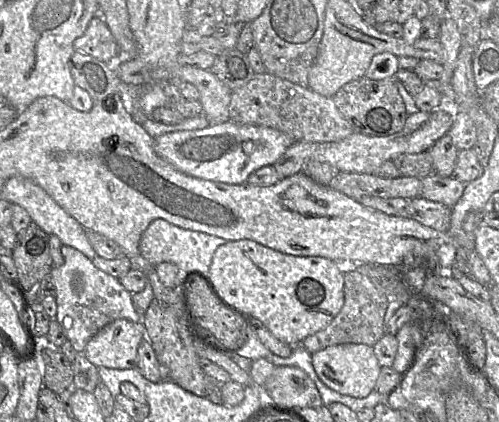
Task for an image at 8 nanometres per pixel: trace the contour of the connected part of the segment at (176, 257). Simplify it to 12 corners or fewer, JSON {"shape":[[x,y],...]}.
{"shape":[[153,220],[140,255],[153,267],[208,273],[227,240]]}

